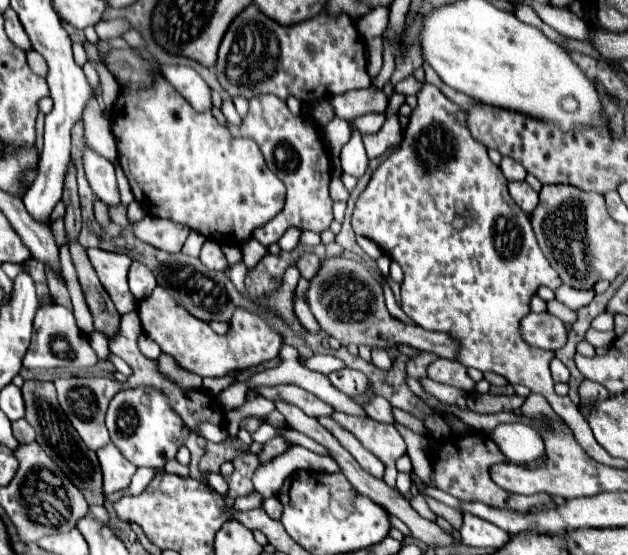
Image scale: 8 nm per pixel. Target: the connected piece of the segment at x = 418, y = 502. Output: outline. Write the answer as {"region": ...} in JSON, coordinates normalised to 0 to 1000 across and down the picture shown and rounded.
{"region":[[[670,890],[654,895],[651,905],[672,932],[689,941],[694,939],[696,930],[685,919],[675,895]]]}

